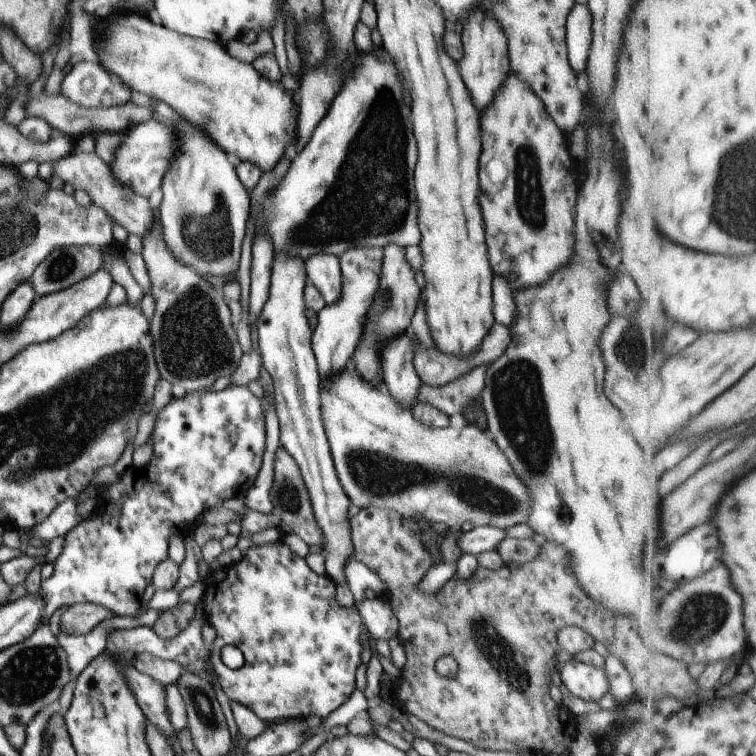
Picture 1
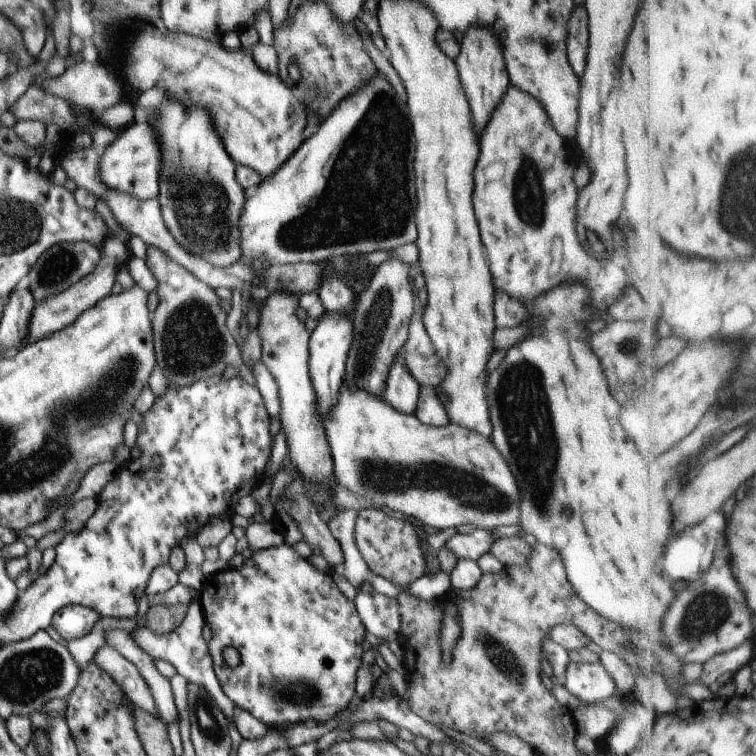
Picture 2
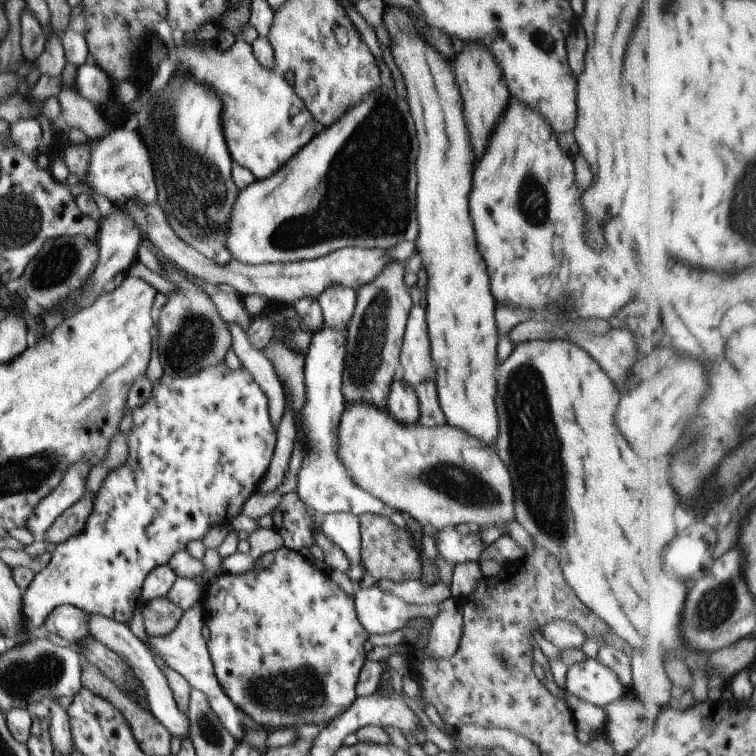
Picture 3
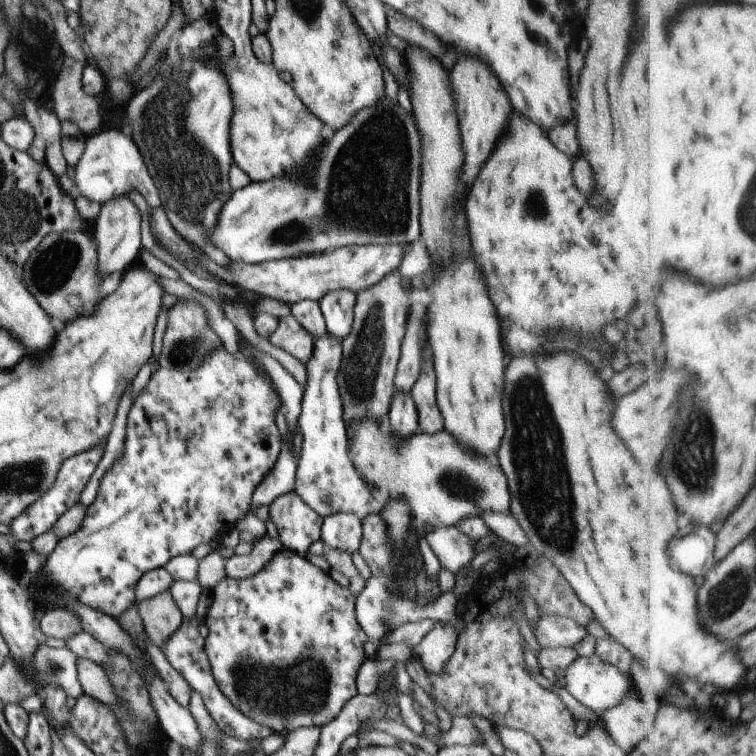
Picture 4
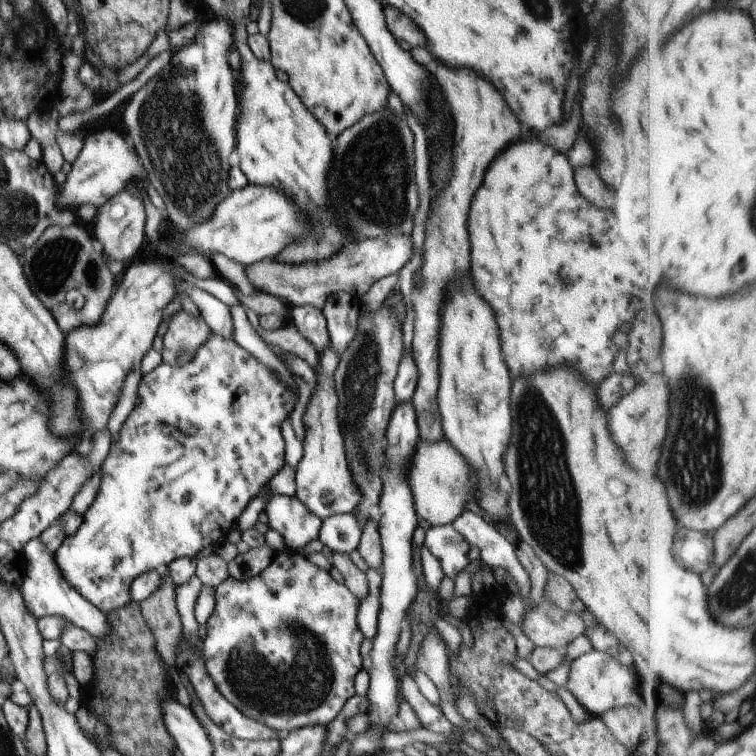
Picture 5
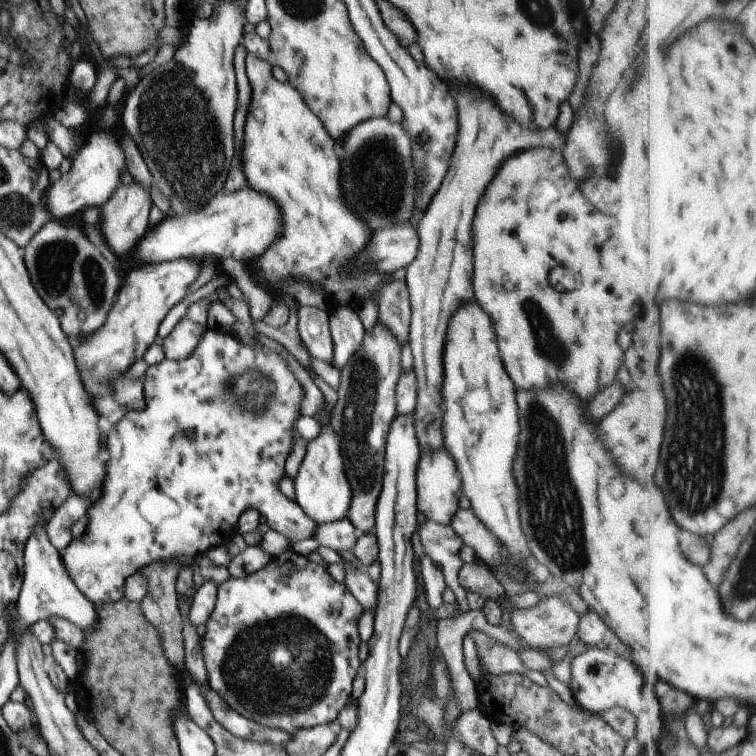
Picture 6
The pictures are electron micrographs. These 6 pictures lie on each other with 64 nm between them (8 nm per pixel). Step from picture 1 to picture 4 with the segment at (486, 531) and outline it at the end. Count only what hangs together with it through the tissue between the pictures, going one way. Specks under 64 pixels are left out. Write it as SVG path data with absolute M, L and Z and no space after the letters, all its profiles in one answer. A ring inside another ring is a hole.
M454 525L434 528L425 534L425 540L437 557L441 567L456 573L467 567L475 556L473 545L475 540L459 532Z

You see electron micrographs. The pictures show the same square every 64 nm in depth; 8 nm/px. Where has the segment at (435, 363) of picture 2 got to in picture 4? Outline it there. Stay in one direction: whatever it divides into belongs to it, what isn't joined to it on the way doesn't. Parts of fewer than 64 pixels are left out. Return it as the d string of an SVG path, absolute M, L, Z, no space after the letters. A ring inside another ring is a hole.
M419 302L409 306L409 318L404 324L404 335L400 344L400 355L394 374L394 390L409 393L420 373L421 350L425 344L425 328L423 328L425 308Z

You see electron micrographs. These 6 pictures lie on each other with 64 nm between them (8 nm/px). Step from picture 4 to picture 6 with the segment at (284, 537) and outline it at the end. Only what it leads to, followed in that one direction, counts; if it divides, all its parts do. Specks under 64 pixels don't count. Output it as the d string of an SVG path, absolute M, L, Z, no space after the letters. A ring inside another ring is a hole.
M207 329L187 358L180 361L170 361L164 358L158 364L148 366L141 379L142 395L144 396L143 405L137 410L127 410L121 418L121 422L115 424L113 428L109 428L109 434L107 434L109 458L105 462L105 482L101 486L99 498L88 506L86 512L88 521L84 531L77 538L72 538L59 553L65 572L77 590L92 605L103 606L108 602L117 602L119 599L123 599L124 580L149 564L163 563L179 556L198 556L207 549L223 547L231 541L232 536L237 532L236 522L239 514L248 508L255 508L258 514L263 516L267 526L282 534L289 544L314 536L316 522L312 521L301 510L296 501L285 498L277 486L279 479L285 474L283 471L285 457L291 450L291 432L294 430L295 416L297 416L299 401L303 396L297 380L287 369L279 354L272 352L258 342L256 342L255 347L250 347L239 342L231 333Z

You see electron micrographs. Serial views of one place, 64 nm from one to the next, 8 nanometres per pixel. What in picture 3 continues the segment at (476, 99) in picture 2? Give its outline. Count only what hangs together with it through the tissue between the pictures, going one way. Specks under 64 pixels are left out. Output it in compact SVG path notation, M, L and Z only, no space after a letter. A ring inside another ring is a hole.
M467 42L463 44L463 50L457 54L453 72L459 84L459 94L463 100L463 110L465 110L465 126L471 138L473 154L479 158L485 148L485 140L497 122L499 114L504 111L506 102L509 100L510 92L508 91L505 79L502 77L499 65L495 66L493 56L489 50L483 46L477 46L477 42Z

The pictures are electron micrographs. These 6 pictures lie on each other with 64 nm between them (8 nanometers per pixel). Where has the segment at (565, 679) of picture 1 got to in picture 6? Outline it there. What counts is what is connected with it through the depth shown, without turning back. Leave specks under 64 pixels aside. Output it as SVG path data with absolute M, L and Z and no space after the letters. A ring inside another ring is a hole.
M589 647L570 661L568 689L575 704L582 710L598 713L619 707L634 715L641 710L641 682L639 671L631 660L610 653L607 649Z

